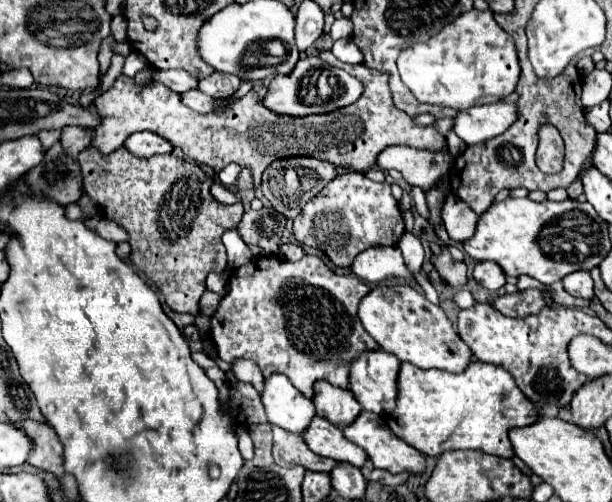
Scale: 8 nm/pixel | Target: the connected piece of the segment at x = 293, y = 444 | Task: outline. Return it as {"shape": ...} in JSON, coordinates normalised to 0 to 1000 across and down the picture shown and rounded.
{"shape":[[[444,845],[448,861],[448,912],[458,928],[480,928],[490,924],[500,936],[516,936],[516,940],[539,940],[549,920],[542,912],[529,912],[503,896],[497,876],[487,865],[477,865],[471,857],[461,857],[458,849]]]}

